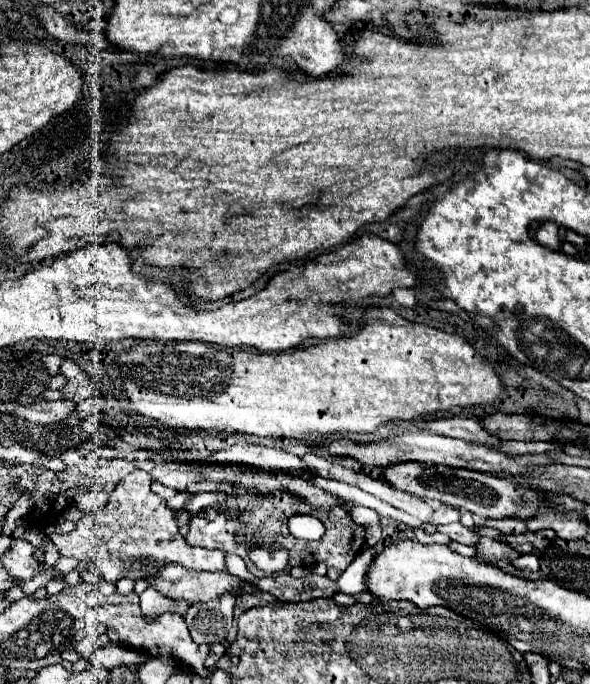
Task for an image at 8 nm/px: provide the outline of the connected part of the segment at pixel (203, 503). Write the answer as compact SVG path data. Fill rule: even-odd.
M223 492L193 494L190 502L184 507L184 510L191 515L195 515L199 510L205 507L218 502L223 502L225 498L226 494Z

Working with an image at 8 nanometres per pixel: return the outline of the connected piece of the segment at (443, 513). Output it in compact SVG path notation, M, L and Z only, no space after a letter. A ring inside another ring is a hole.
M442 504L430 518L430 524L448 524L448 522L458 522L460 520L460 510L448 504Z

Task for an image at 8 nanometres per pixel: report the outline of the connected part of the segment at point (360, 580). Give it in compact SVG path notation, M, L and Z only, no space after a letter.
M366 548L362 550L354 562L340 574L340 578L336 580L336 588L342 594L360 594L360 592L368 592L368 584L366 584L366 576L372 564L372 552Z

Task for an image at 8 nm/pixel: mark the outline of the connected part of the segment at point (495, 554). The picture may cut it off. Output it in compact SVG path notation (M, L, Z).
M480 538L478 542L478 554L482 554L488 562L492 560L516 560L520 554L506 542L496 542L492 538Z

